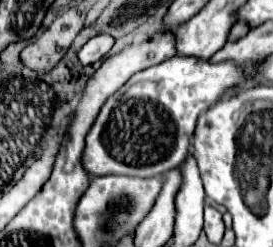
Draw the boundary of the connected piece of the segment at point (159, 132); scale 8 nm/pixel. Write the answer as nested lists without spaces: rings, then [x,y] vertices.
[[[175,55],[155,67],[135,73],[115,95],[101,107],[95,123],[87,133],[83,149],[83,169],[89,175],[131,175],[155,177],[177,169],[187,157],[197,117],[219,101],[227,87],[243,81],[253,67],[243,75],[235,75],[231,63],[199,63],[199,59],[183,59]]]

